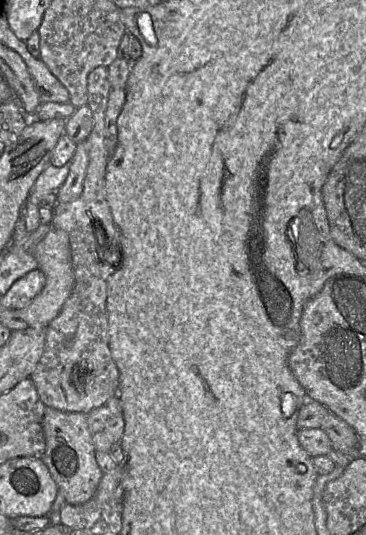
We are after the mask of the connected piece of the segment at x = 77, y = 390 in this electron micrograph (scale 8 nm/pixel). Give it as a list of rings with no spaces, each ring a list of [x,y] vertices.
[[[99,66],[95,68],[93,71],[90,72],[88,75],[88,83],[87,83],[87,90],[88,90],[88,103],[87,105],[90,107],[93,117],[94,117],[94,125],[92,131],[88,138],[86,139],[86,148],[88,151],[89,156],[89,163],[87,167],[86,176],[83,182],[83,189],[80,196],[73,200],[72,202],[68,203],[57,203],[55,208],[53,209],[53,220],[52,220],[52,227],[61,229],[65,231],[69,236],[69,243],[70,243],[70,252],[71,252],[71,262],[72,268],[74,272],[74,287],[71,292],[71,295],[64,303],[60,313],[56,318],[54,318],[46,327],[46,339],[45,339],[45,346],[44,351],[39,359],[34,371],[30,375],[30,379],[33,381],[34,386],[37,390],[37,393],[46,407],[52,407],[64,412],[79,412],[88,415],[93,409],[98,408],[100,406],[106,405],[108,400],[118,395],[119,392],[119,370],[118,367],[112,357],[112,353],[109,347],[109,337],[108,337],[108,317],[107,317],[107,309],[106,309],[106,302],[107,302],[107,287],[108,287],[108,278],[110,275],[114,273],[117,269],[117,262],[116,262],[116,254],[115,257],[110,257],[109,254],[109,238],[110,236],[110,222],[114,225],[114,220],[112,216],[112,212],[110,206],[107,201],[107,194],[106,194],[106,169],[107,163],[109,160],[109,152],[107,151],[106,144],[104,142],[104,128],[105,128],[105,114],[107,109],[108,97],[109,92],[111,90],[111,85],[108,80],[108,67]]]

